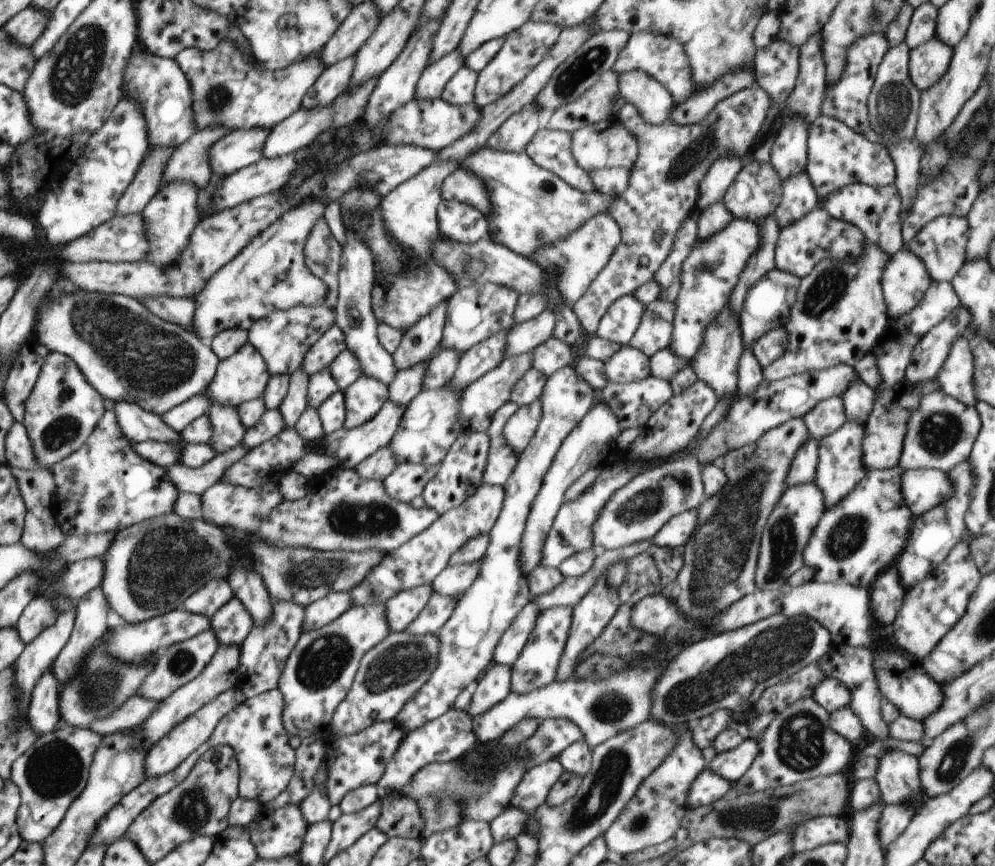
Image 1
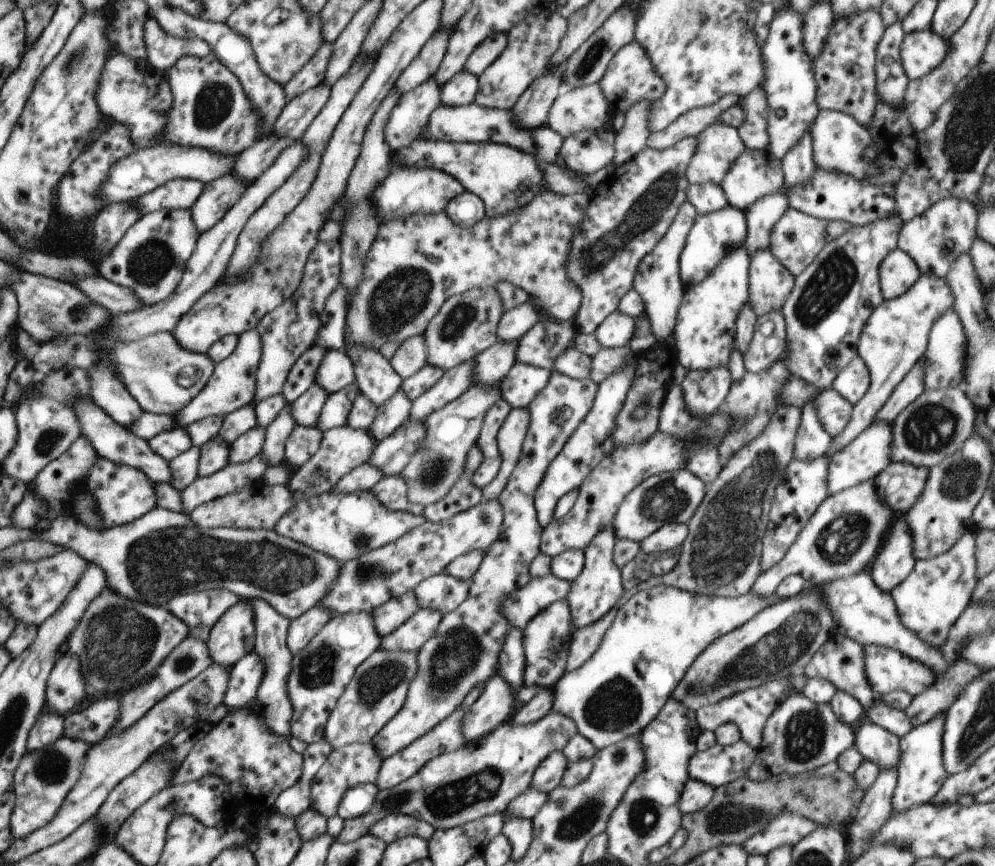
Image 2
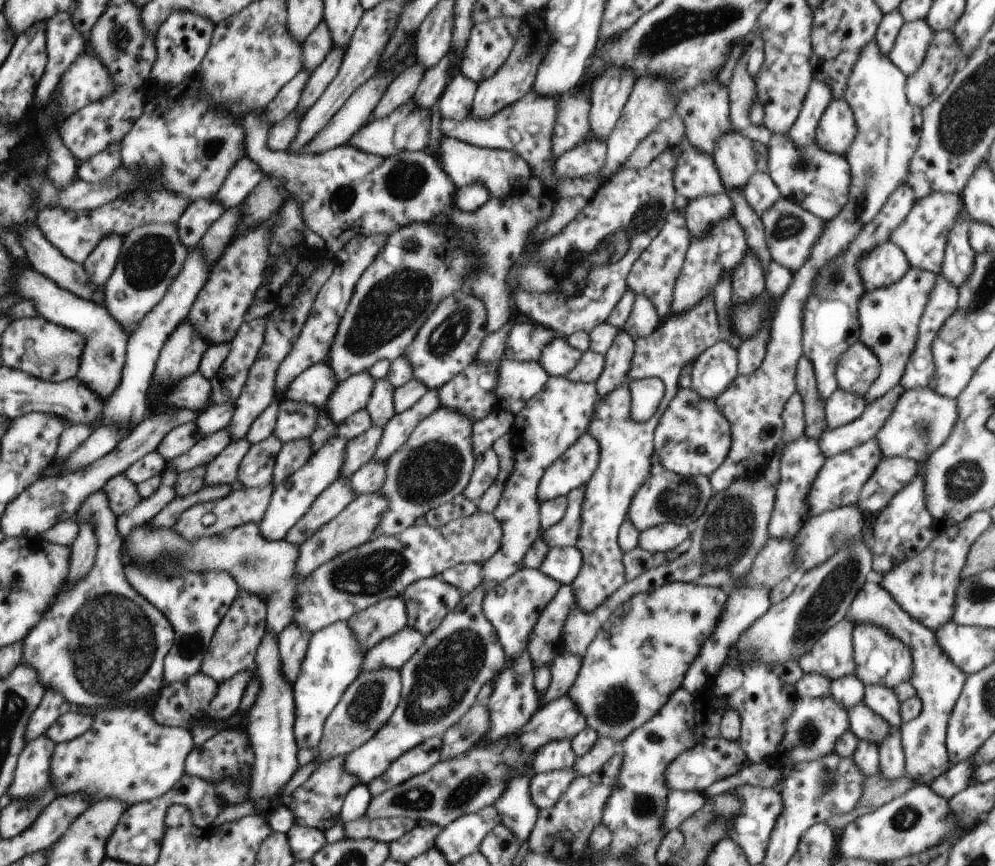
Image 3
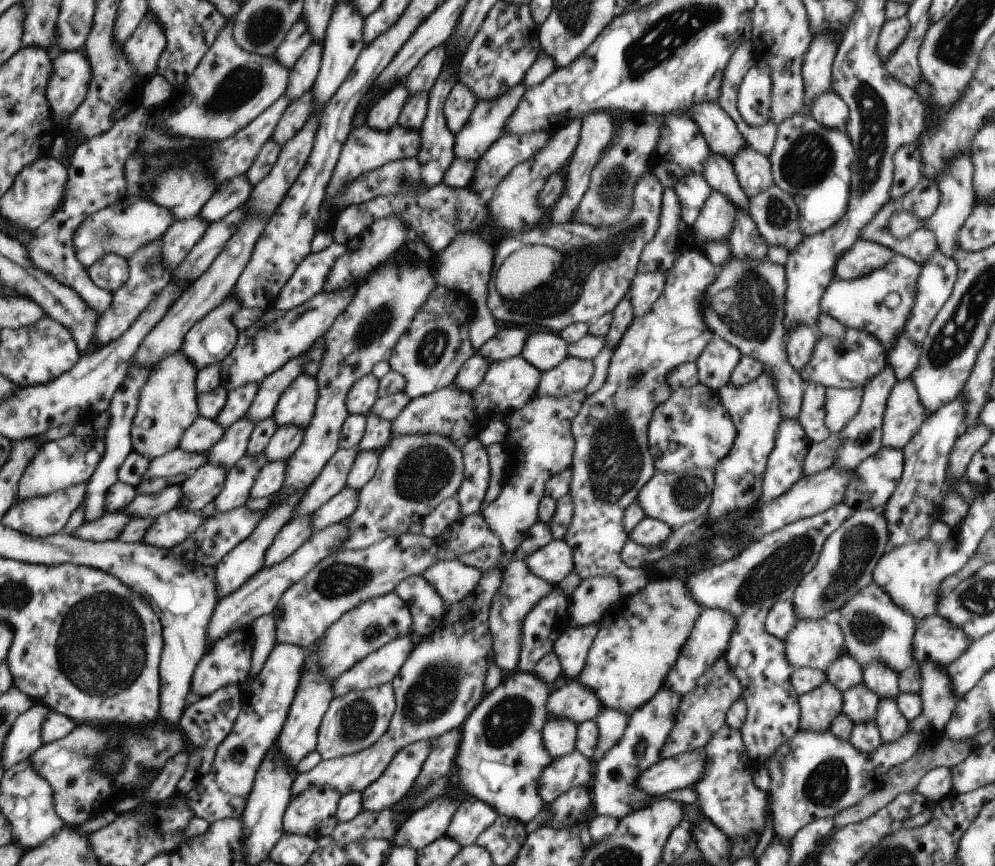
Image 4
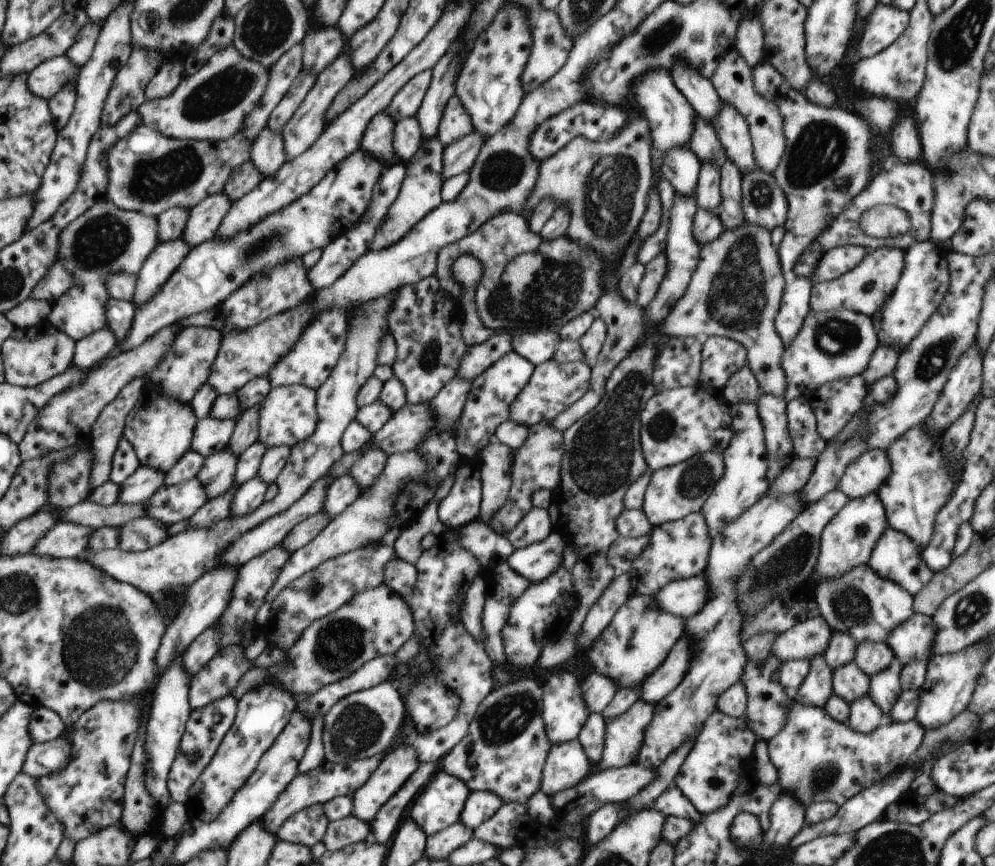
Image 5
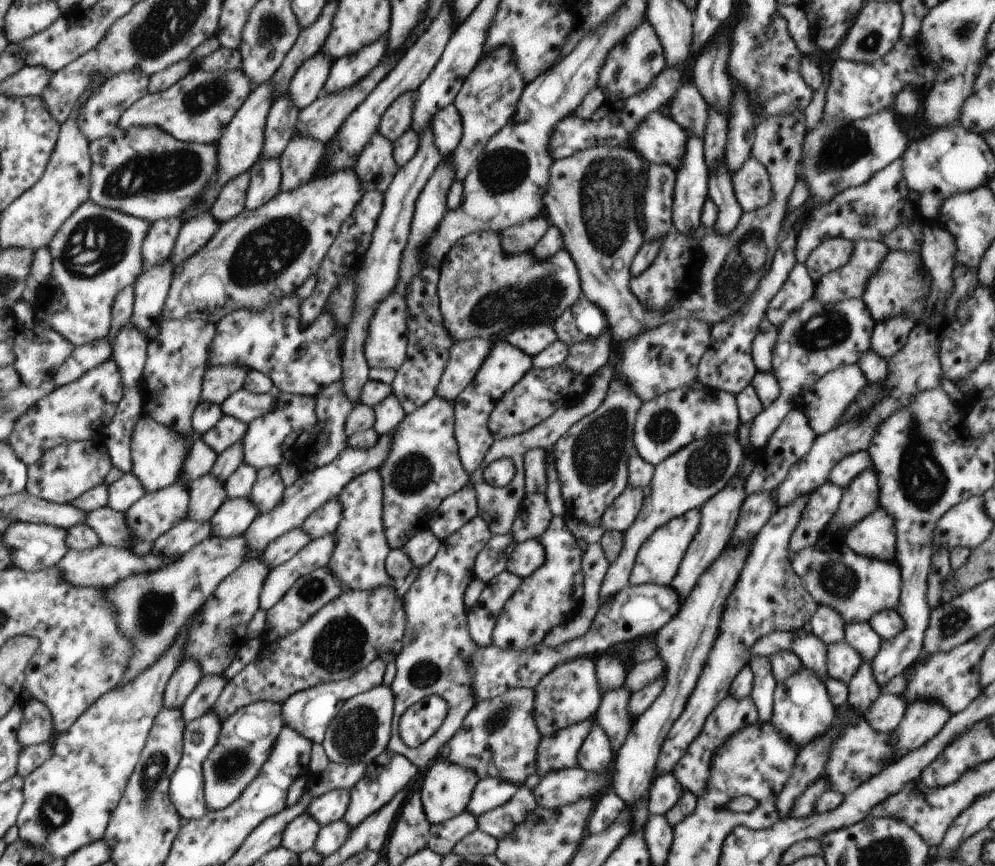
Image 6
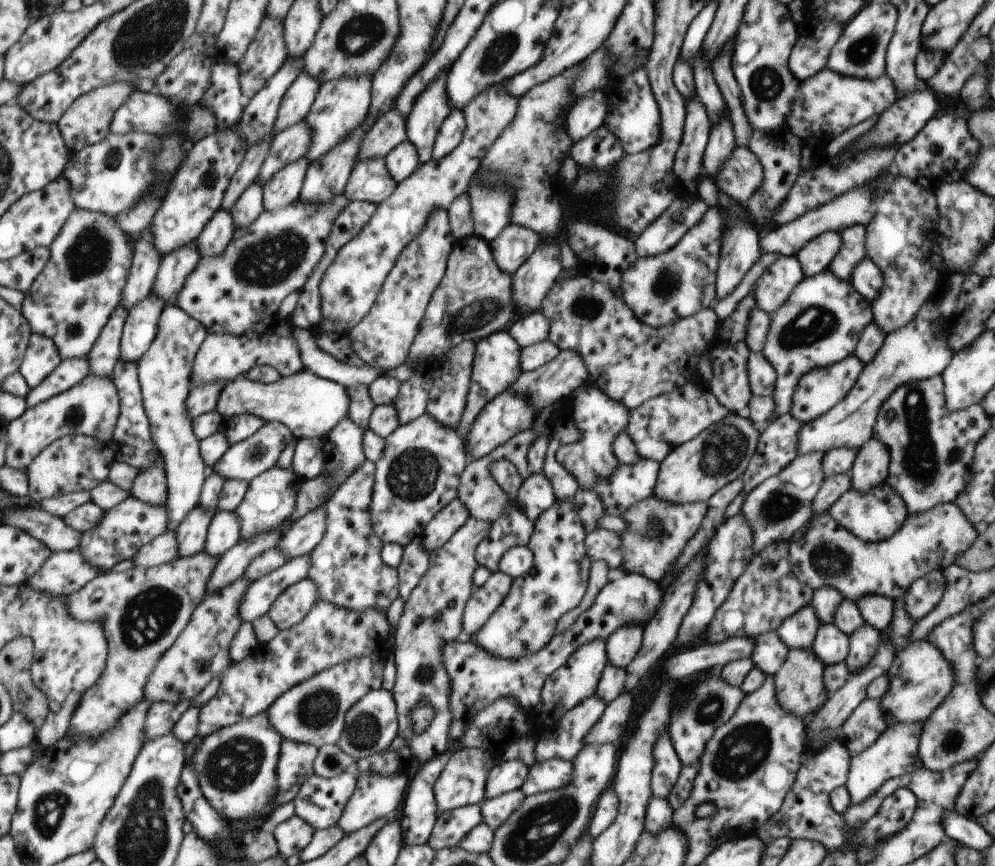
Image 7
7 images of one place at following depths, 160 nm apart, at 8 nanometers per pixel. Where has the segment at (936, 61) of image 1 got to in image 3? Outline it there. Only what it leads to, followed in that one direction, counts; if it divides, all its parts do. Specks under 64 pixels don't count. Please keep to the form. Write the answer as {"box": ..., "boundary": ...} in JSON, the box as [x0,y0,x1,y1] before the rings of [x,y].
{"box":[888,19,934,76],"boundary":[[[926,19],[904,22],[888,58],[906,76],[911,76],[924,62],[927,48],[932,42],[933,36],[934,31]]]}

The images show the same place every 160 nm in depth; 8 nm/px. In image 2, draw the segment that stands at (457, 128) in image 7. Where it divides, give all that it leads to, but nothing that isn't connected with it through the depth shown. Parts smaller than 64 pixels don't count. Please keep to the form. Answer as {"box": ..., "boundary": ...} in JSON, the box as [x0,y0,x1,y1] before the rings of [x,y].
{"box":[441,71,479,106],"boundary":[[[468,71],[457,72],[441,88],[441,104],[448,106],[467,105],[475,100],[479,89],[479,77]]]}

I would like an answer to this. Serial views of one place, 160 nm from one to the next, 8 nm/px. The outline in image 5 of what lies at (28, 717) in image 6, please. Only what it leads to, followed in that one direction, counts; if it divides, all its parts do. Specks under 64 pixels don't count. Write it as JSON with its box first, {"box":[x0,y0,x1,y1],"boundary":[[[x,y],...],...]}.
{"box":[28,706,66,743],"boundary":[[[42,706],[33,709],[28,724],[30,740],[33,743],[44,743],[62,736],[66,727],[56,712]]]}

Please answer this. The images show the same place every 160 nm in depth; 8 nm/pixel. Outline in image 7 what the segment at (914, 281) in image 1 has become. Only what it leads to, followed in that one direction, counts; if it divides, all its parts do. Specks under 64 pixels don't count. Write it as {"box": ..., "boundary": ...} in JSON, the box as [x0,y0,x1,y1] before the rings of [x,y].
{"box":[795,232,842,276],"boundary":[[[824,232],[806,242],[795,258],[799,261],[803,274],[816,276],[829,269],[832,260],[840,251],[840,246],[842,246],[840,233]]]}

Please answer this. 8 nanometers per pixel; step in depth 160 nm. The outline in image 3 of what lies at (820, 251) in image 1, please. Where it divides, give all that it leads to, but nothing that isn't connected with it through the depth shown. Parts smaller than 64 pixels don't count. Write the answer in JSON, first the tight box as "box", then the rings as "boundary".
{"box":[761,197,827,276],"boundary":[[[784,197],[776,201],[776,204],[761,218],[761,221],[773,262],[780,263],[792,272],[793,276],[808,260],[814,245],[820,240],[827,225],[825,220]]]}

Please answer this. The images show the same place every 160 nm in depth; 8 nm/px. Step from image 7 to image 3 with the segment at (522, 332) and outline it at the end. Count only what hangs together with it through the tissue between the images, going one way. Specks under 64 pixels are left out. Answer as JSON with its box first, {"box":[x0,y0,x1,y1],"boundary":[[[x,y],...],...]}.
{"box":[538,336,583,377],"boundary":[[[557,336],[550,344],[542,349],[538,362],[544,367],[549,376],[566,377],[578,364],[583,352],[570,346],[566,338]]]}

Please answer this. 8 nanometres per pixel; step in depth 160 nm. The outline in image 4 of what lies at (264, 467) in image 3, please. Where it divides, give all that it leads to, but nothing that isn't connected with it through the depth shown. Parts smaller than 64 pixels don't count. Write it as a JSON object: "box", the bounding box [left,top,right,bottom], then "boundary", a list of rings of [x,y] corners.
{"box":[214,451,269,513],"boundary":[[[264,451],[254,454],[254,456],[246,453],[239,464],[227,472],[224,489],[214,500],[217,512],[224,513],[245,505],[250,499],[250,490],[252,490],[256,478],[266,464],[269,462],[266,462]]]}

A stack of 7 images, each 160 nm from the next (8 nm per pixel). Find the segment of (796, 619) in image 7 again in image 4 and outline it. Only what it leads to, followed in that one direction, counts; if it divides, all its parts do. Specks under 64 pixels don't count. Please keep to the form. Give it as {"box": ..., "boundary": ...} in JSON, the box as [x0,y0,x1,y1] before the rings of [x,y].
{"box":[798,681,843,733],"boundary":[[[825,681],[811,692],[800,695],[798,702],[801,710],[798,733],[829,730],[832,720],[843,712],[842,693],[832,682]]]}

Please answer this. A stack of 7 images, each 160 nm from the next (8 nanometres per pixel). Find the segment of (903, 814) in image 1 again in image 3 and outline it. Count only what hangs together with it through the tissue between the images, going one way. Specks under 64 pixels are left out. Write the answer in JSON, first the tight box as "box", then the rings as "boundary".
{"box":[847,581,968,787],"boundary":[[[866,581],[852,599],[847,611],[848,618],[854,626],[874,625],[884,629],[903,642],[911,652],[913,673],[909,681],[920,697],[923,707],[916,718],[907,723],[902,722],[899,728],[905,756],[905,774],[916,785],[930,787],[934,780],[952,765],[946,746],[947,724],[968,674],[950,660],[946,651],[938,644],[934,632],[904,612],[881,584]]]}

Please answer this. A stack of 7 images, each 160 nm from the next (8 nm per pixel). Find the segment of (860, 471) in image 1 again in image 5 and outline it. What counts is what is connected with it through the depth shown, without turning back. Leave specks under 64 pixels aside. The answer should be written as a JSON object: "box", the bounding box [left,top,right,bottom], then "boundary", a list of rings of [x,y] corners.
{"box":[810,248,904,317],"boundary":[[[878,248],[868,250],[864,260],[852,268],[851,272],[846,272],[841,278],[828,280],[822,284],[812,285],[812,296],[810,296],[811,310],[856,310],[861,314],[872,317],[880,310],[880,304],[888,300],[888,296],[894,292],[894,284],[898,284],[899,274],[904,270],[904,251],[892,248]]]}

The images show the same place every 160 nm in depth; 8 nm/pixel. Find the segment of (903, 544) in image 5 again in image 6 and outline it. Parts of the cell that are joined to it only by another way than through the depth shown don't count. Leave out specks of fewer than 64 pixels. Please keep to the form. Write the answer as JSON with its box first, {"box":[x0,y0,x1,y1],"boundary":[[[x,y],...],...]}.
{"box":[843,506,896,560],"boundary":[[[882,506],[872,510],[870,516],[864,516],[864,520],[860,520],[858,524],[854,524],[852,528],[846,530],[843,540],[849,549],[864,556],[876,556],[882,560],[892,560],[896,554],[896,530],[894,530],[894,520],[890,518],[890,512],[886,514],[882,510]]]}

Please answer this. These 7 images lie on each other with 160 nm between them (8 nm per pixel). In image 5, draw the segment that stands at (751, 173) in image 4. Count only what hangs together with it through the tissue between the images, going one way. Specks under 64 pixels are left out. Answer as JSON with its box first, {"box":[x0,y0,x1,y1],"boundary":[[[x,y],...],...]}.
{"box":[714,100,756,174],"boundary":[[[724,100],[720,114],[714,118],[714,129],[717,133],[717,139],[720,140],[722,148],[727,158],[730,158],[740,174],[748,174],[752,170],[756,170],[756,162],[754,162],[753,145],[751,142],[749,127],[744,116],[740,112],[736,112],[734,106],[726,104]]]}

